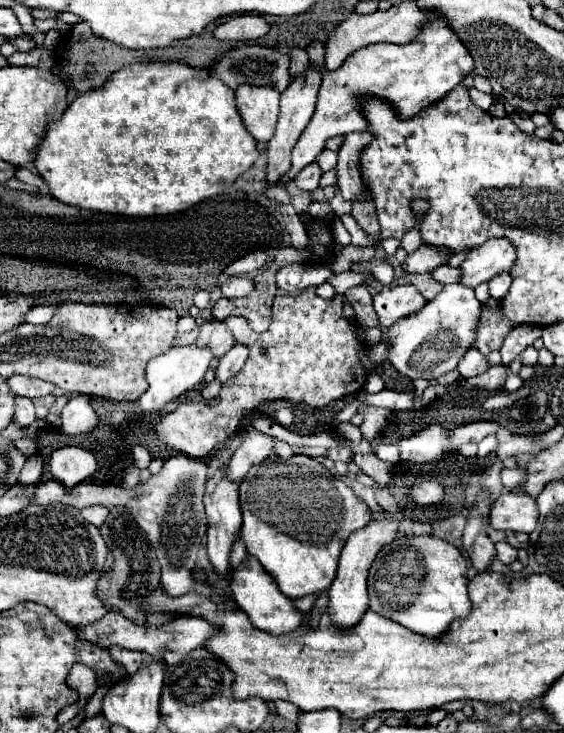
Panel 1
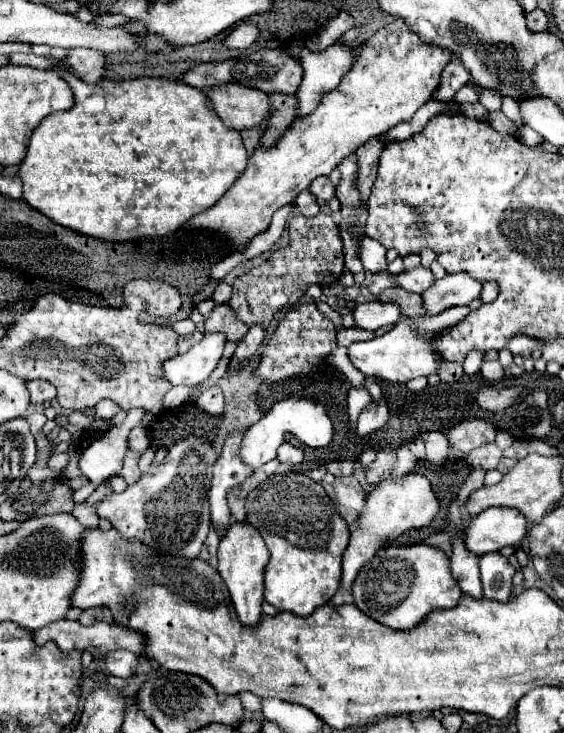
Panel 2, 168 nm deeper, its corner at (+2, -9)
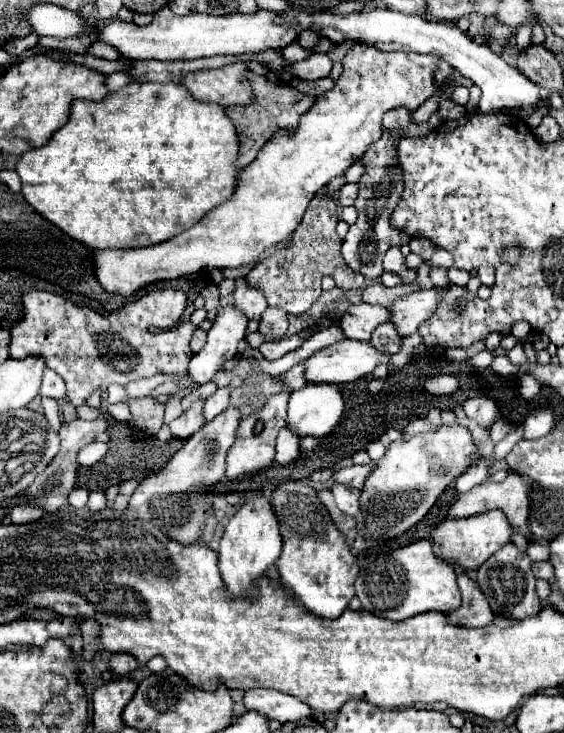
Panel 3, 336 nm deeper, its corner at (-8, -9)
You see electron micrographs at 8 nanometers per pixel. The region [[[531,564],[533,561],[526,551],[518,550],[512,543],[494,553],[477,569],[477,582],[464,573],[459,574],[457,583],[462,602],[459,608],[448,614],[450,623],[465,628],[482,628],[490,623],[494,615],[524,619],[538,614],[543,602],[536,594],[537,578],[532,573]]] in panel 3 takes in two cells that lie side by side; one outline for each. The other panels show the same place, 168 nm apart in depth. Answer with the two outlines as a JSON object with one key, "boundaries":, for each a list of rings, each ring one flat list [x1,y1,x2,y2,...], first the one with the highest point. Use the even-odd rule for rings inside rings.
{"boundaries":[[[514,543,504,546,493,557,488,558,480,568,477,569,477,583,486,595,490,609,494,615,524,619,535,616,543,605,536,594,535,582,537,578,531,570,533,561,528,557,526,551,521,551]],[[464,573,457,577,462,602,459,608,448,614,450,623,465,628,482,628,488,625,494,613,480,585]]]}

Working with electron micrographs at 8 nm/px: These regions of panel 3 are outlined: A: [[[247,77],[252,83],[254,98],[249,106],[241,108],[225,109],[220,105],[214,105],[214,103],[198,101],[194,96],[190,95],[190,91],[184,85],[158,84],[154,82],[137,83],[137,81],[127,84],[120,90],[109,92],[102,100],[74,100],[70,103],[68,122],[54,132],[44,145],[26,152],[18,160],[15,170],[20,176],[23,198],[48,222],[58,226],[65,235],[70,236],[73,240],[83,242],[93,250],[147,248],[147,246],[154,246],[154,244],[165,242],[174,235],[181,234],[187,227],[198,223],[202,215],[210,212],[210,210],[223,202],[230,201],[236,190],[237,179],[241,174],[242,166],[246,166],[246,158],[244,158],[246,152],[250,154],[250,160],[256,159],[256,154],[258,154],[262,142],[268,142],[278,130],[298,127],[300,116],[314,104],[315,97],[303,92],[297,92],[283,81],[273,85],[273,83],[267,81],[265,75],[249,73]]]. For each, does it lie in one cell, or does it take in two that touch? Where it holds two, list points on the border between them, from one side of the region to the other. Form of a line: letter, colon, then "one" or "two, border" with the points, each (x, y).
A: two, border (226, 109), (225, 112), (237, 128), (239, 152), (236, 164), (240, 169)

